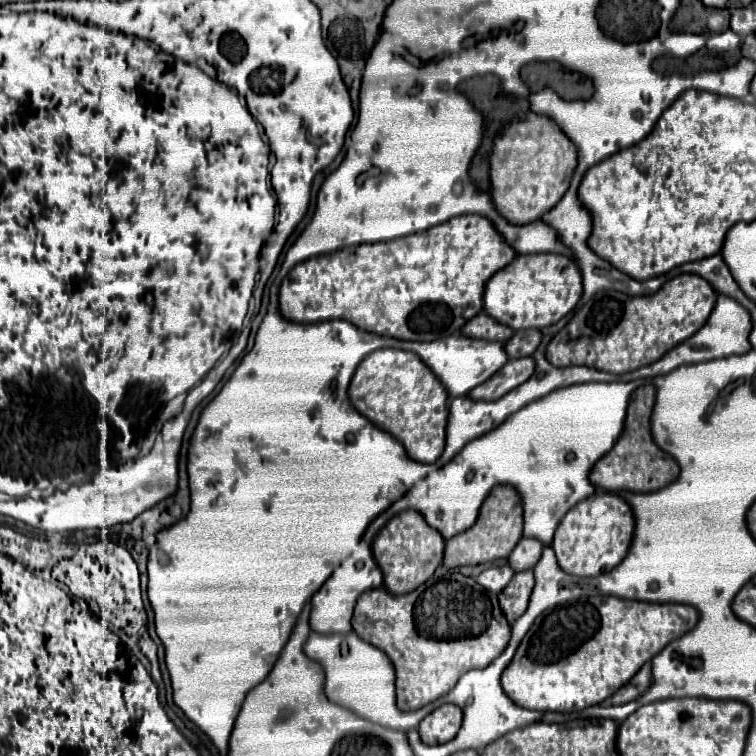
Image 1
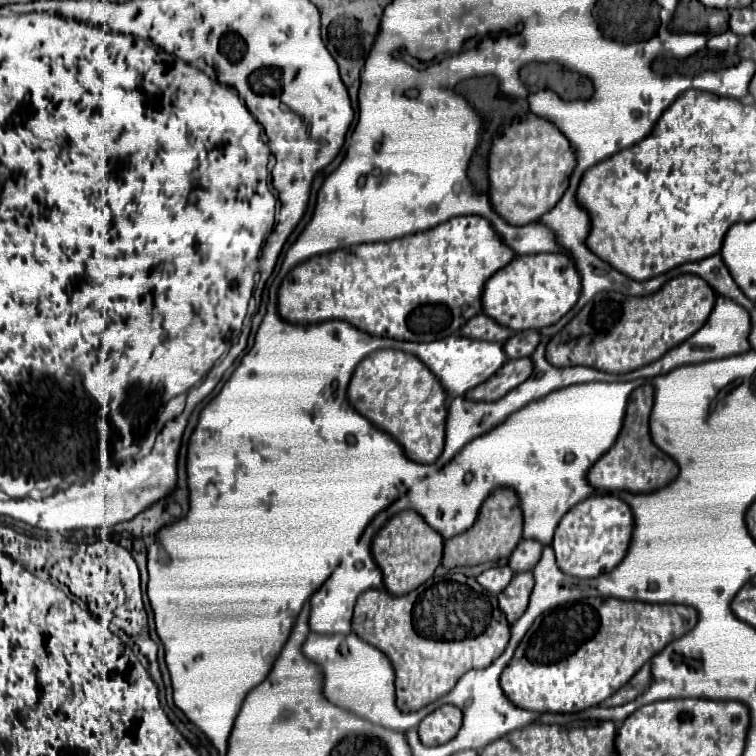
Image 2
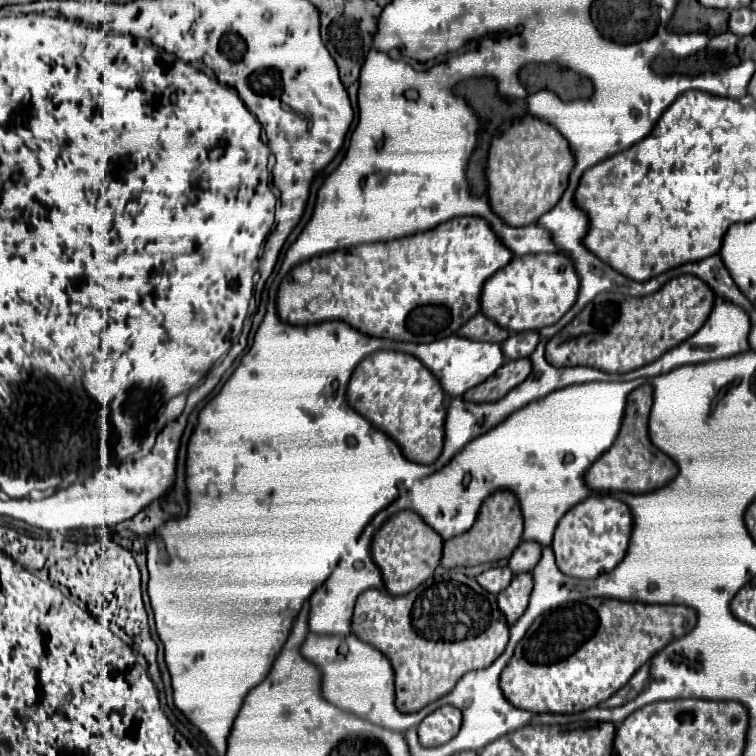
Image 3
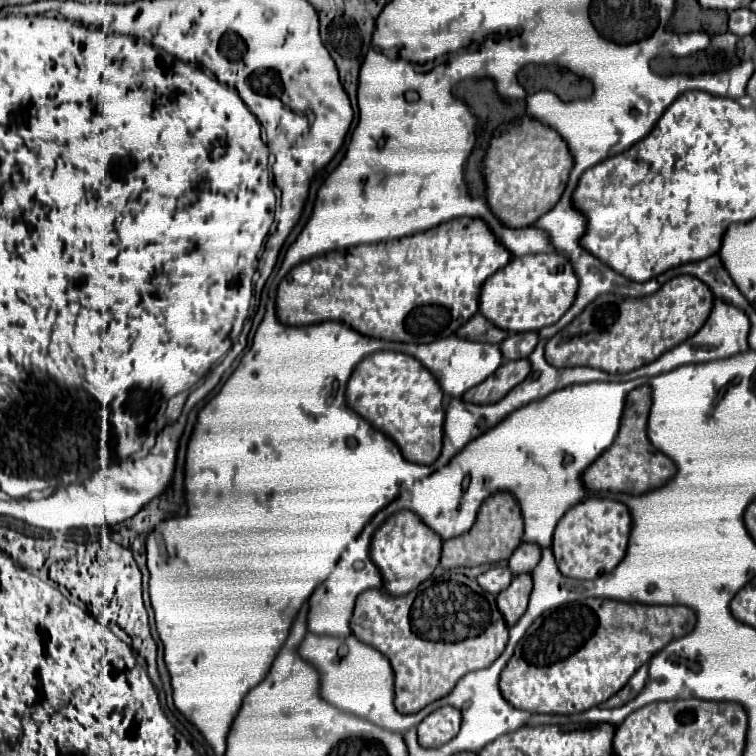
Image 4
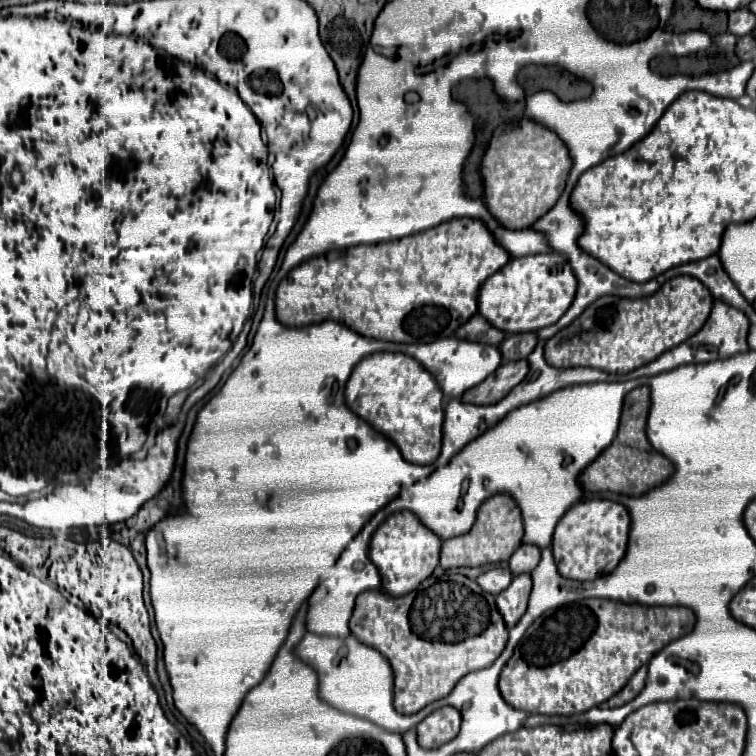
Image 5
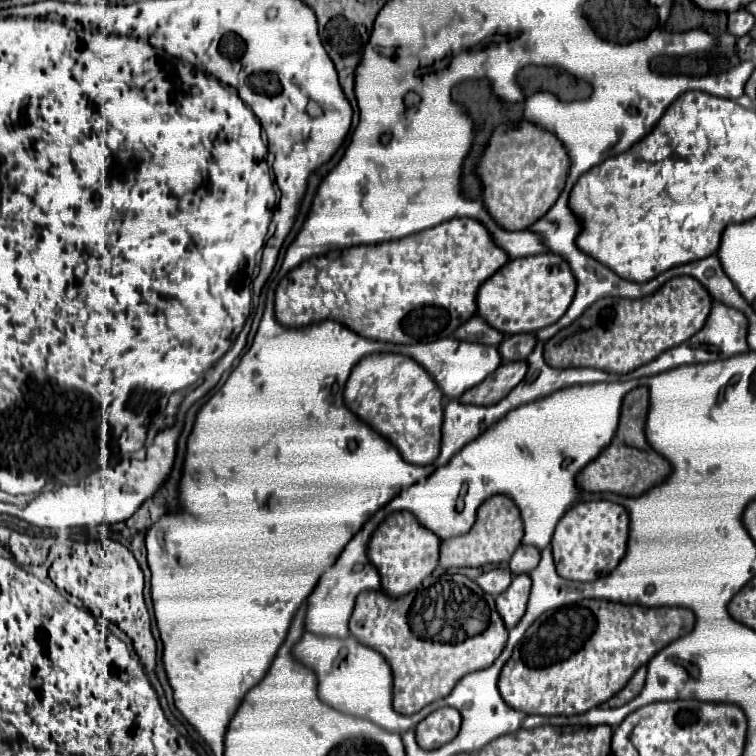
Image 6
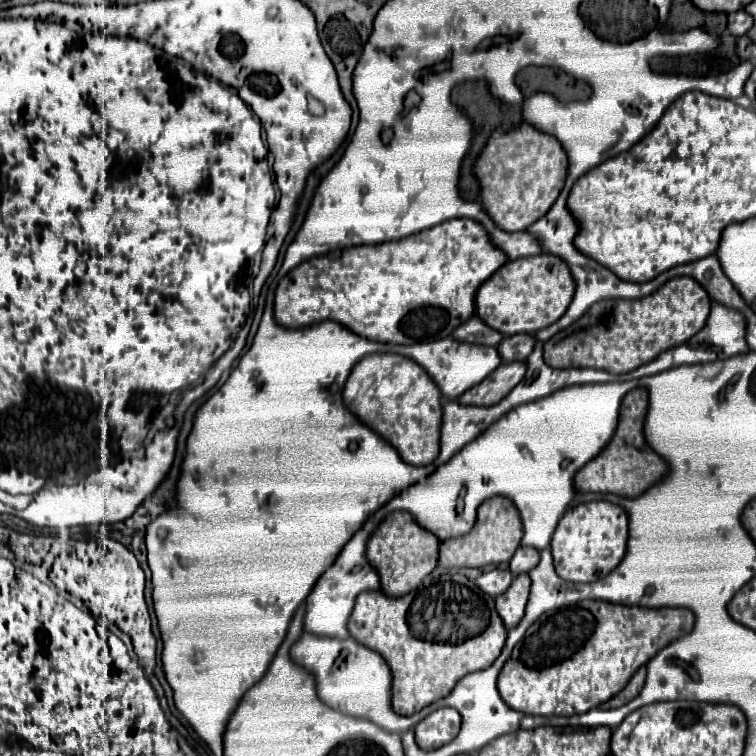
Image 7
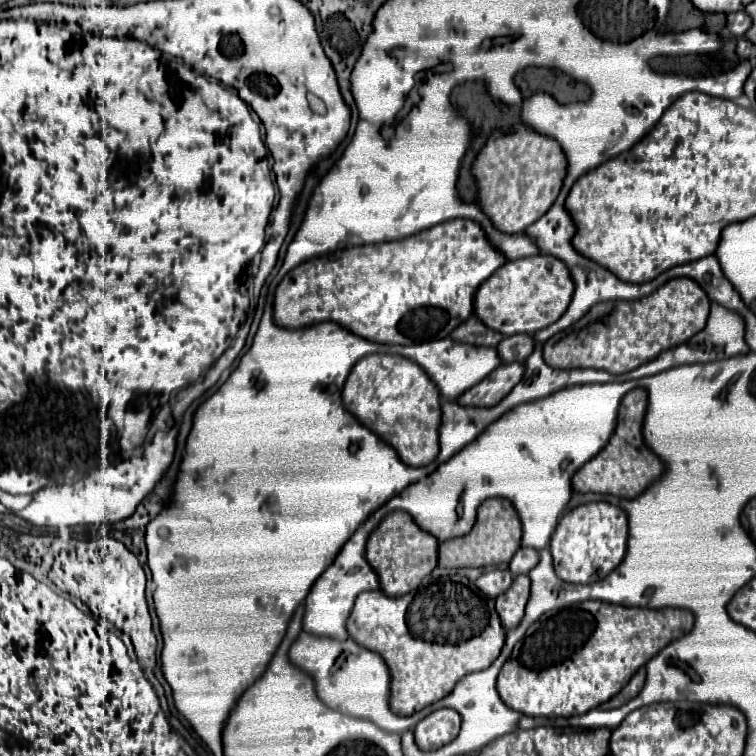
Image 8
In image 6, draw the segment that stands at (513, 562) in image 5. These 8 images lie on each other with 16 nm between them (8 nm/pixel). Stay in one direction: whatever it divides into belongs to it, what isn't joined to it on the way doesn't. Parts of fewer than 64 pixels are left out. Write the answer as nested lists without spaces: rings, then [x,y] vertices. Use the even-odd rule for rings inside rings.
[[[520,546],[512,560],[510,560],[510,570],[514,576],[518,574],[528,574],[530,570],[536,568],[536,564],[540,562],[540,550],[534,546]]]

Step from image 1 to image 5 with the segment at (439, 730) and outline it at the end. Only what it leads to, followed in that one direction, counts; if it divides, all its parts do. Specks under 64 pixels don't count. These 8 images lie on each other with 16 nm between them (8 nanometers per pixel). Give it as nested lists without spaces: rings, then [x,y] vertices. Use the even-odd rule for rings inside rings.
[[[452,706],[438,708],[418,724],[416,728],[418,744],[422,748],[440,748],[442,744],[456,738],[458,730],[460,730],[460,712]]]

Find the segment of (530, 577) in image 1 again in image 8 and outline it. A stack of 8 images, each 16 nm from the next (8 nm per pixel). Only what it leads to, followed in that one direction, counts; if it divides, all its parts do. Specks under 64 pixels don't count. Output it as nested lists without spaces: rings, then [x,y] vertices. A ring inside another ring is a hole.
[[[516,576],[510,590],[496,598],[496,612],[500,616],[500,622],[504,624],[504,630],[516,628],[520,624],[528,596],[530,596],[530,578]]]

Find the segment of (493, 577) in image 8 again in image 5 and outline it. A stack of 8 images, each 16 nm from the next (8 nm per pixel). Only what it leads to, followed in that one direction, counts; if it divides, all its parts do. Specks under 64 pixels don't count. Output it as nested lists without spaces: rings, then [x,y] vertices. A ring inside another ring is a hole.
[[[492,568],[484,574],[480,574],[476,578],[476,582],[480,584],[480,588],[484,588],[484,592],[500,594],[502,590],[506,590],[510,586],[512,572],[508,572],[508,568]]]

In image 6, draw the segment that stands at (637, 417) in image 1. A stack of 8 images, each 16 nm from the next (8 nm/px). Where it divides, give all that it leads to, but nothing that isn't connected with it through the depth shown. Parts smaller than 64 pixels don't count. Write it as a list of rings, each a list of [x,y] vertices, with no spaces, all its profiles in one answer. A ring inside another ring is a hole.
[[[634,388],[624,398],[624,420],[622,420],[622,408],[620,408],[620,420],[616,428],[616,436],[612,438],[610,446],[604,448],[598,458],[594,458],[586,468],[582,468],[576,476],[576,484],[582,492],[612,492],[620,496],[640,496],[648,488],[660,484],[670,474],[670,464],[652,450],[652,446],[646,442],[644,436],[644,422],[648,414],[650,394],[648,388]]]

